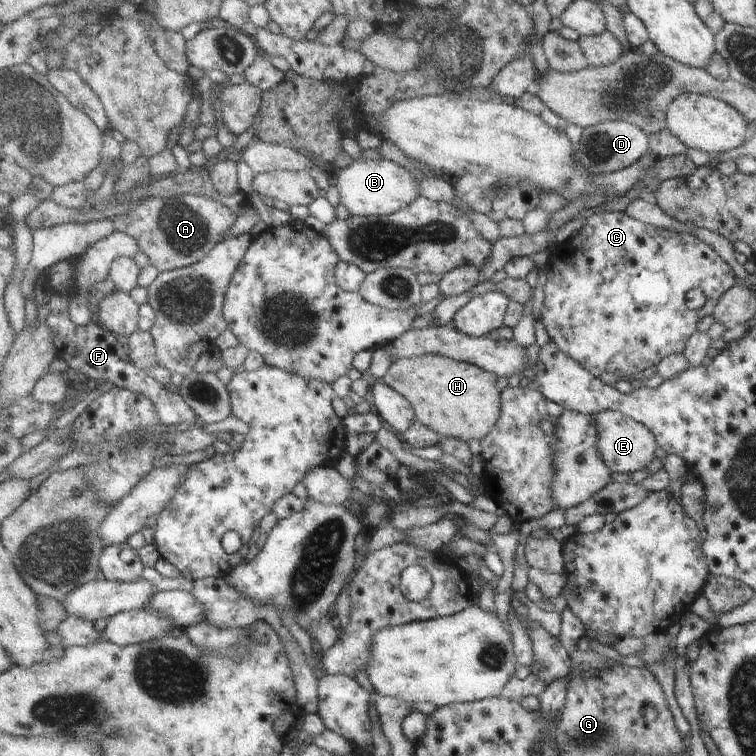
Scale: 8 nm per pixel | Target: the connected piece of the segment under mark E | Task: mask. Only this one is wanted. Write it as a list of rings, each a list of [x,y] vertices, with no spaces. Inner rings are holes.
[[[617,410],[597,412],[597,414],[591,414],[591,416],[595,418],[595,424],[597,424],[597,430],[599,430],[597,446],[599,446],[601,458],[609,466],[611,472],[633,474],[633,472],[645,470],[655,460],[657,439],[648,426]]]

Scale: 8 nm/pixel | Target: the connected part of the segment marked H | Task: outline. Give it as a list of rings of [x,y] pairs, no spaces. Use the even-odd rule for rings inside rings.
[[[427,354],[391,364],[382,381],[411,402],[419,423],[437,434],[467,442],[489,436],[501,416],[501,392],[497,376],[474,364]]]

